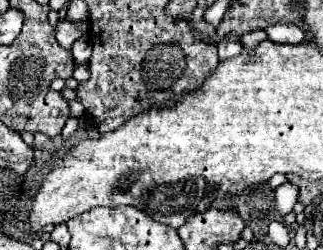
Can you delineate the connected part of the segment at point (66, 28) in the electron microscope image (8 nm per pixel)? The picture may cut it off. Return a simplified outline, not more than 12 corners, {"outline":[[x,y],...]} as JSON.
{"outline":[[58,23],[56,39],[66,51],[88,31],[88,23]]}

